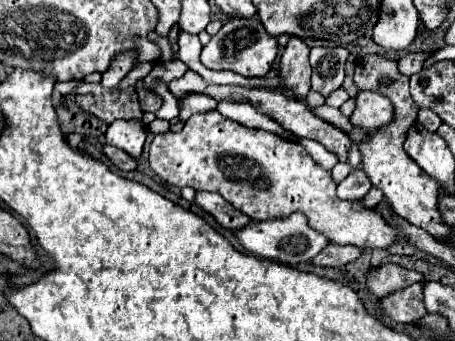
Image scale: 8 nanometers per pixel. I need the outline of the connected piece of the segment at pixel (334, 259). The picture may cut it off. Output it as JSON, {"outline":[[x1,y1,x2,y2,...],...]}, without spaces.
{"outline":[[327,244,311,262,315,266,343,266,347,262,353,262,361,256,361,248,357,246,337,246,337,244]]}

